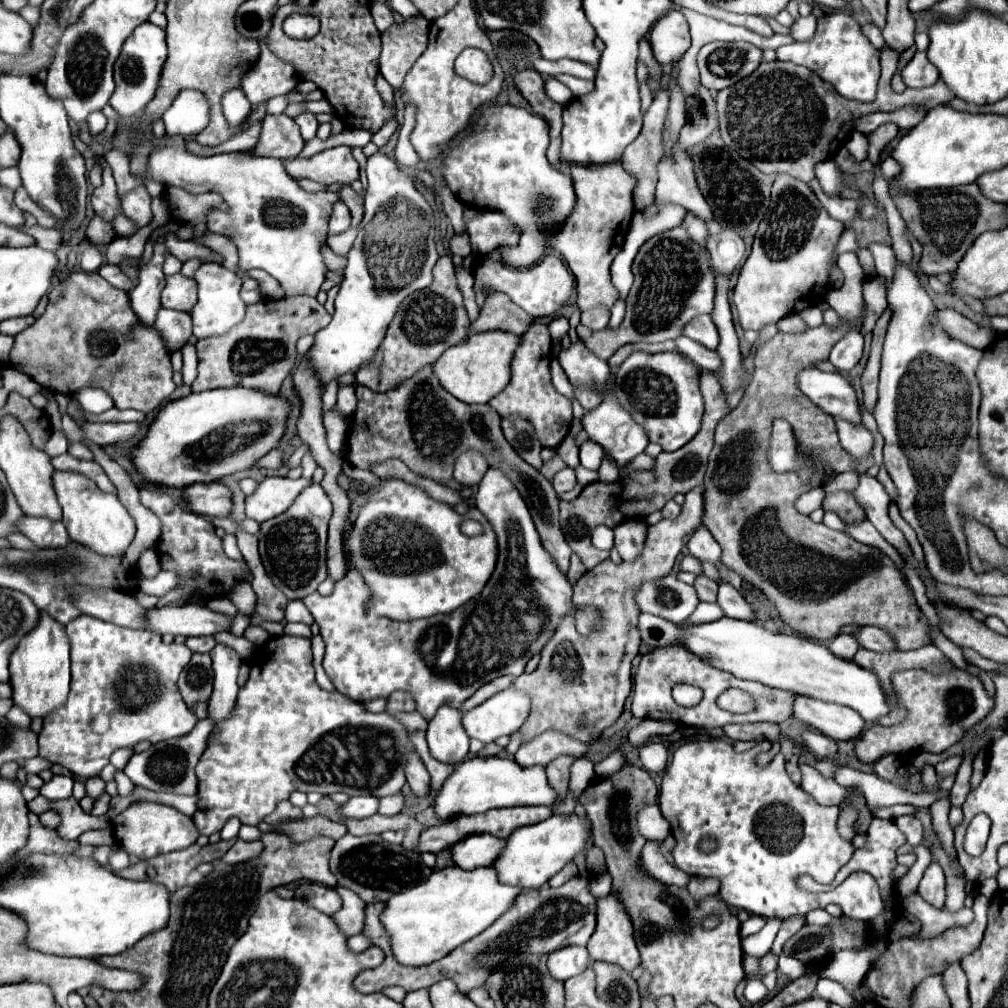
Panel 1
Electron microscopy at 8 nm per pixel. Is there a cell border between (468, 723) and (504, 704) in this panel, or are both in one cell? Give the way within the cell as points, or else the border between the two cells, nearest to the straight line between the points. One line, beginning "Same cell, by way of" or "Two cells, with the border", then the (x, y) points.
Same cell, by way of (489, 719)

